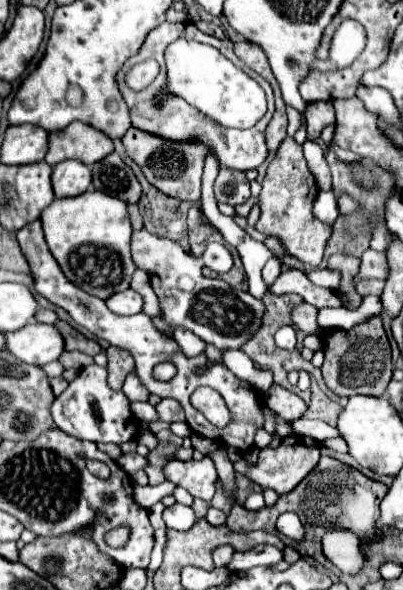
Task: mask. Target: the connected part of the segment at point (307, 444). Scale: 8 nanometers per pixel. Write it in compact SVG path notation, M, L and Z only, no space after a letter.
M286 437L282 439L282 443L274 449L274 447L266 447L260 451L258 463L256 465L248 465L244 459L234 463L234 469L246 477L250 477L254 483L258 483L262 489L274 489L278 495L290 493L318 463L320 459L320 447L314 439L310 437Z

